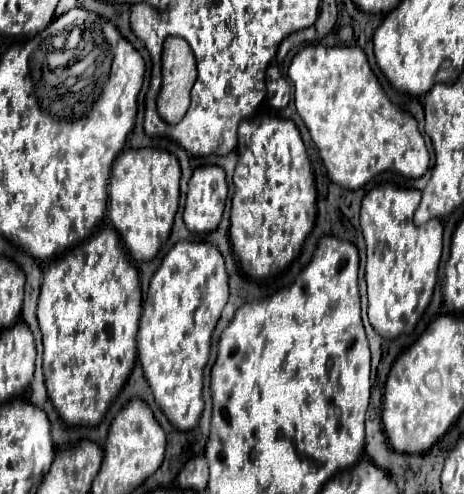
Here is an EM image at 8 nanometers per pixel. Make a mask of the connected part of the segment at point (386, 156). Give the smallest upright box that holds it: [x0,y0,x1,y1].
[289,44,429,190]

